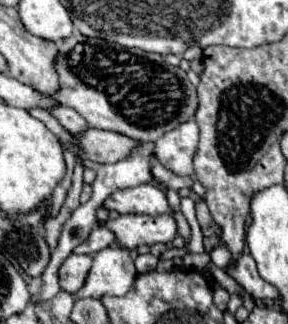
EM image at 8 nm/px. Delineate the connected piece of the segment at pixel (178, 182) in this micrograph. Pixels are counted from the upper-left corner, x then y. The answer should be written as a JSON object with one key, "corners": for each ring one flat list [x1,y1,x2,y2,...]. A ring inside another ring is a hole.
{"corners":[[150,155,150,171,152,171,152,177,156,183,160,183,162,187,166,189,174,189,174,191,180,191,184,187,192,187,194,179,192,177,182,177,182,175,176,175,172,171,168,171,154,155]]}

